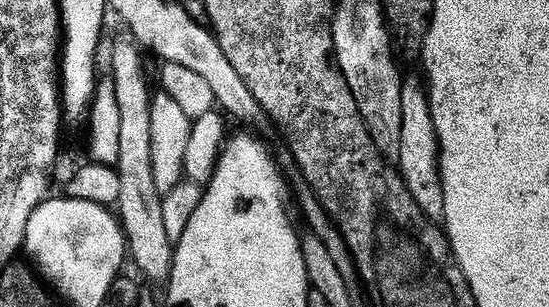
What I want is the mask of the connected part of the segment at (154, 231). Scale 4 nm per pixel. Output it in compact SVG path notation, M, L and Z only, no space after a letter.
M133 41L118 42L110 50L110 74L114 77L112 89L116 108L120 112L120 152L116 169L120 176L120 192L116 203L116 218L122 221L126 242L130 245L130 258L134 266L150 282L165 283L174 263L172 244L168 232L164 232L164 219L160 216L162 194L152 180L152 156L150 155L150 99L152 89L146 84L142 72L139 47Z

